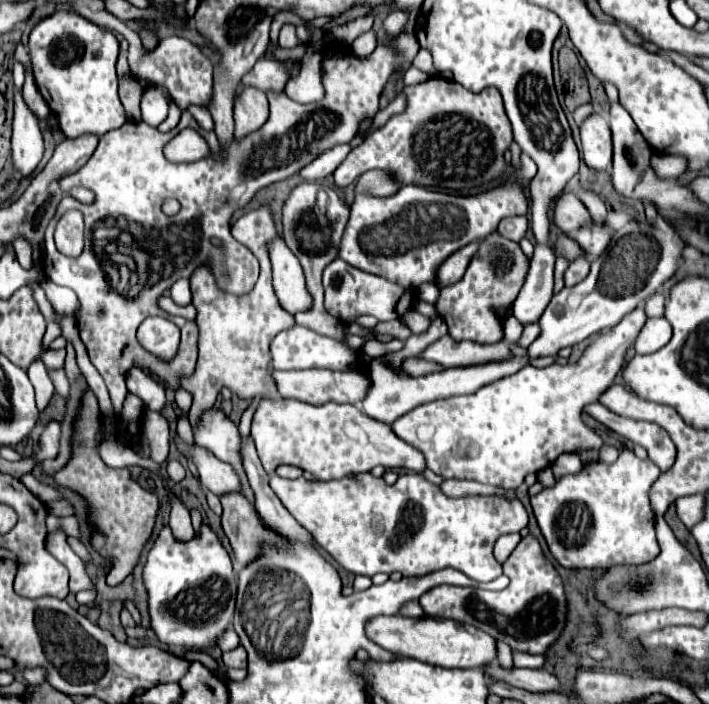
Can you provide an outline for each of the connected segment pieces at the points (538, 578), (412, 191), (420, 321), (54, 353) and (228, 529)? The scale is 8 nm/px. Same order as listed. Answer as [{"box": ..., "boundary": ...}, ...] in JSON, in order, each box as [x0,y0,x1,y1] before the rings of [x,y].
[{"box":[420,534,566,654],"boundary":[[[532,534],[520,540],[502,568],[510,583],[500,592],[442,584],[434,590],[428,590],[420,598],[420,604],[432,618],[450,618],[476,626],[518,652],[544,654],[546,648],[560,636],[566,620],[566,596],[562,590],[562,578],[552,562],[542,554],[542,548]]]},{"box":[338,156,536,288],"boundary":[[[520,156],[520,168],[498,188],[474,196],[454,196],[446,192],[426,190],[424,186],[404,186],[388,198],[370,198],[358,194],[350,206],[350,220],[346,224],[338,256],[350,266],[384,276],[390,282],[418,288],[422,282],[434,282],[436,268],[462,246],[484,240],[498,222],[506,216],[528,212],[526,186],[536,174],[534,160]]]},{"box":[402,310,430,334],"boundary":[[[410,310],[410,314],[406,314],[406,318],[402,318],[402,320],[412,330],[412,334],[422,334],[430,326],[430,320],[426,316],[422,316],[418,310]]]},{"box":[42,348,66,368],"boundary":[[[48,348],[46,354],[42,356],[42,362],[46,364],[46,368],[62,368],[64,366],[64,354],[66,354],[64,348],[60,348],[60,350]]]},{"box":[220,494,278,566],"boundary":[[[224,494],[220,496],[220,502],[224,508],[222,514],[224,532],[242,566],[252,562],[260,554],[262,542],[278,544],[278,538],[270,530],[262,528],[254,508],[242,494]]]}]

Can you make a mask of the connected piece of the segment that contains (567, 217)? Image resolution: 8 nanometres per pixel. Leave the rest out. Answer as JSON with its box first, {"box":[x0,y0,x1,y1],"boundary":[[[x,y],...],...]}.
{"box":[552,192,590,234],"boundary":[[[562,192],[556,198],[556,208],[554,208],[554,216],[552,222],[564,230],[574,234],[580,226],[584,226],[590,220],[590,212],[586,210],[586,206],[578,200],[576,194],[572,192]]]}

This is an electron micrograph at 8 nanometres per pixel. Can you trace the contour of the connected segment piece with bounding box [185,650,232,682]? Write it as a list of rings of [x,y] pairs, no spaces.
[[[189,650],[186,653],[185,658],[188,661],[199,661],[203,665],[205,665],[207,668],[209,668],[210,670],[215,669],[215,670],[221,671],[223,673],[225,679],[227,680],[227,682],[232,681],[232,680],[227,678],[225,670],[220,668],[219,665],[217,664],[217,662],[205,651],[192,651],[192,650]]]

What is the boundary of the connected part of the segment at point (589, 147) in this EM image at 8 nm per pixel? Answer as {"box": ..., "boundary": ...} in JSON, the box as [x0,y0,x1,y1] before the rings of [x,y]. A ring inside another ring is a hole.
{"box":[580,112,613,170],"boundary":[[[594,112],[580,126],[582,138],[582,156],[584,162],[594,170],[610,170],[612,166],[613,146],[608,120]]]}

